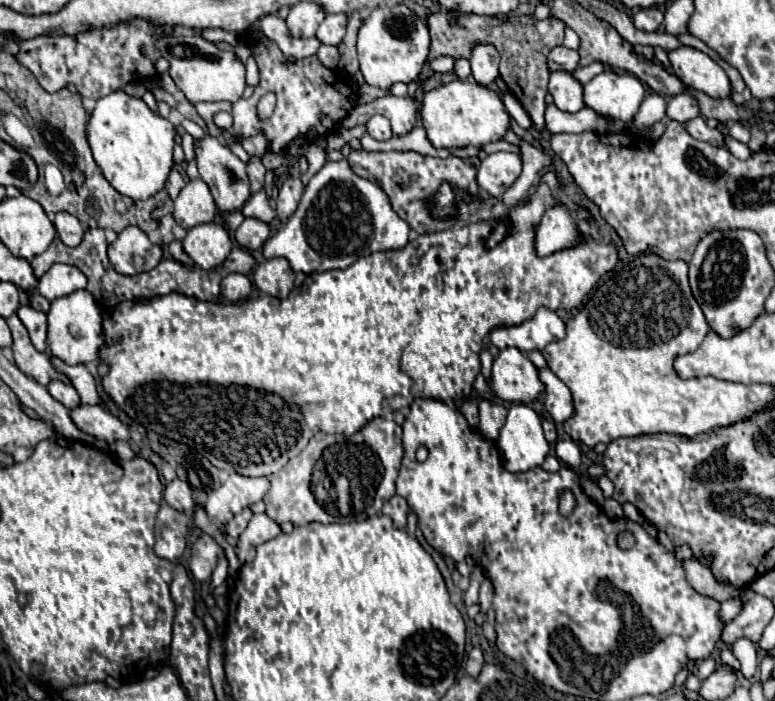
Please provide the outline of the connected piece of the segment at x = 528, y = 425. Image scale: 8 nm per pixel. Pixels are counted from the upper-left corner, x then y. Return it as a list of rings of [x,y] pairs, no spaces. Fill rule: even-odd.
[[[510,404],[506,424],[500,430],[498,450],[510,472],[542,466],[550,444],[544,438],[540,416],[526,404]]]

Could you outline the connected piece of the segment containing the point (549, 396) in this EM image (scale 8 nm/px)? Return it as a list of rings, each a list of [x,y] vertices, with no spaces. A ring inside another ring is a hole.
[[[540,368],[538,376],[544,384],[544,408],[554,418],[554,422],[564,422],[574,414],[572,394],[566,384],[554,376],[548,368]]]

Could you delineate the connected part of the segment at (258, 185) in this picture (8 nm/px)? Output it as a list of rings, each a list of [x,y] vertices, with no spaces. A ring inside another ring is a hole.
[[[252,156],[252,160],[246,164],[247,174],[250,180],[251,195],[264,188],[266,168],[262,166],[260,158]]]

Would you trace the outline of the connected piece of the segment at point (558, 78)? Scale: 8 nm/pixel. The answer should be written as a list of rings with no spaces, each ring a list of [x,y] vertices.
[[[550,72],[548,92],[554,96],[554,104],[564,112],[578,112],[584,108],[582,84],[572,72]]]

